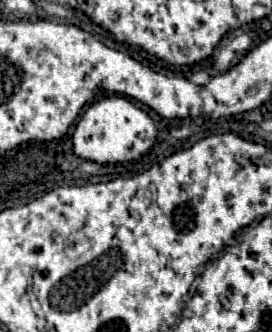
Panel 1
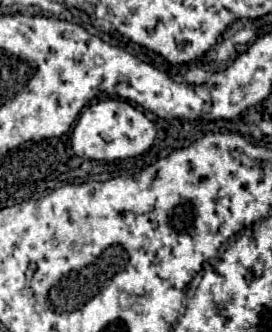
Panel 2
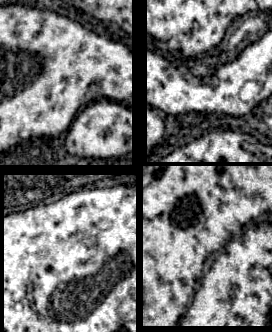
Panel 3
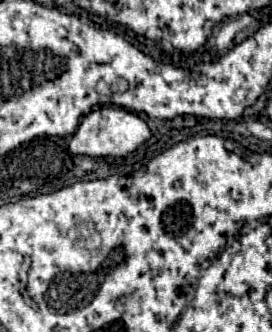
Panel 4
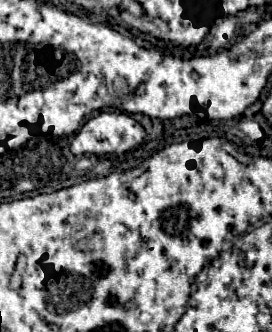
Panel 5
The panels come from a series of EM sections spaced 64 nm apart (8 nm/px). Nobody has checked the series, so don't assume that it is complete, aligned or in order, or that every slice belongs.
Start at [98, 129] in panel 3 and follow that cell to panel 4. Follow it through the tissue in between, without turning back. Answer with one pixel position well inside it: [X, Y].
[108, 132]

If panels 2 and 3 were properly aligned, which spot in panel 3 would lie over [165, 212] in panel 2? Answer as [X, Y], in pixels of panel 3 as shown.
[171, 205]

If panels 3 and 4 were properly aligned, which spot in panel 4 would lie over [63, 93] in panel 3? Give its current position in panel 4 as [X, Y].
[67, 94]

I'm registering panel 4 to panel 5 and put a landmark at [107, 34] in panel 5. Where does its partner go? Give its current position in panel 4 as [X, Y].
[107, 34]

